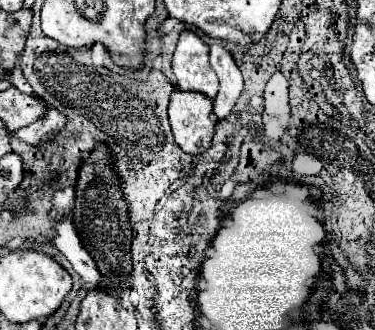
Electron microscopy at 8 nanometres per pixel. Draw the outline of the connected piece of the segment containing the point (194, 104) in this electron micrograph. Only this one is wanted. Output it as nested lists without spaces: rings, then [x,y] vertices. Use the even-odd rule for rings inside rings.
[[[176,89],[170,97],[168,115],[174,139],[184,153],[200,155],[210,147],[216,117],[212,115],[212,101],[206,95]]]

